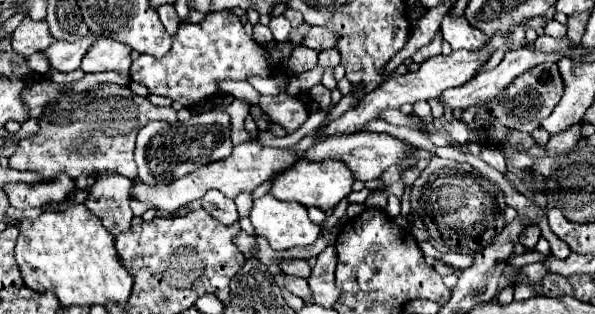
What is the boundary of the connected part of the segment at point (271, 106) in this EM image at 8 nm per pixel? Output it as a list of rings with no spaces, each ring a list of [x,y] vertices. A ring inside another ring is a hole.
[[[287,90],[277,96],[261,96],[259,106],[273,118],[273,122],[281,124],[287,132],[295,132],[309,116],[307,106],[299,98],[291,98]]]

